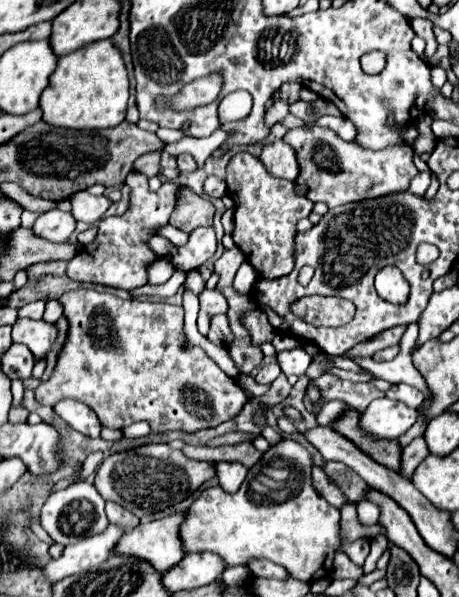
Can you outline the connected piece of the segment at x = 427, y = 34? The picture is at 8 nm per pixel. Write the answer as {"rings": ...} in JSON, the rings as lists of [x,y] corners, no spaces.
{"rings":[[[412,19],[410,21],[410,25],[412,25],[412,29],[418,37],[422,37],[424,41],[426,41],[426,51],[424,51],[424,55],[433,56],[436,53],[436,49],[438,49],[438,41],[436,41],[436,35],[434,35],[434,31],[432,31],[432,21],[430,19]]]}

